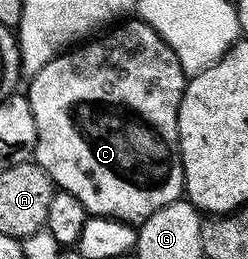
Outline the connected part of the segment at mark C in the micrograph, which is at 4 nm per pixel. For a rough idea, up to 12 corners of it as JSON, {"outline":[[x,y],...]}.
{"outline":[[126,19],[29,78],[33,160],[87,214],[184,193],[187,80]]}

